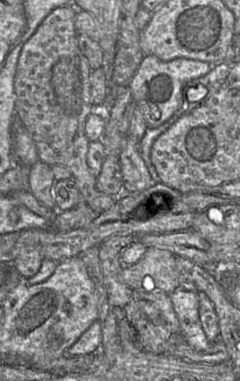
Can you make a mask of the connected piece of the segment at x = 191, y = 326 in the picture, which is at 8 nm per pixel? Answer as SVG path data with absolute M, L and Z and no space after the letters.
M182 287L170 294L180 324L181 334L187 343L198 352L206 352L213 344L207 339L199 318L198 292Z

